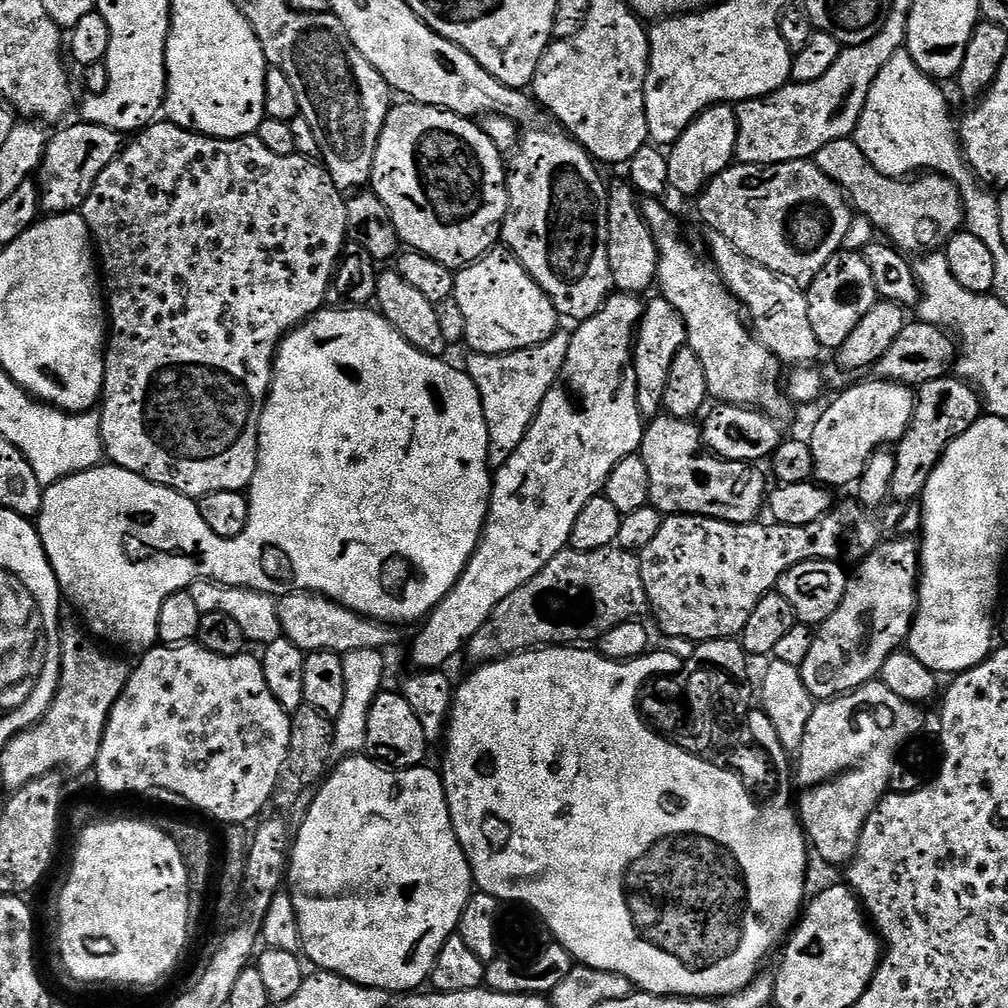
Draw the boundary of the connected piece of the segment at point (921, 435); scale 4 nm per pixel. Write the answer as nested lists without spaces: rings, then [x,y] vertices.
[[[949,374],[934,382],[919,385],[916,392],[914,418],[900,443],[895,445],[896,469],[892,479],[891,499],[919,501],[924,495],[926,482],[934,474],[944,452],[956,439],[982,415],[982,401],[979,392],[966,380]]]

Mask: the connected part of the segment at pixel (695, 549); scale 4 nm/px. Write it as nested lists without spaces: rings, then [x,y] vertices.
[[[859,502],[853,504],[837,503],[831,512],[828,512],[822,518],[818,518],[818,522],[810,522],[806,526],[786,526],[775,522],[767,522],[768,524],[760,524],[761,522],[753,522],[750,524],[731,524],[730,522],[722,522],[714,518],[706,518],[705,516],[670,516],[662,522],[662,530],[658,530],[658,534],[650,542],[650,546],[646,546],[638,554],[640,565],[642,566],[642,584],[646,586],[646,598],[651,615],[656,615],[656,620],[660,623],[660,632],[665,636],[673,636],[674,638],[686,638],[693,642],[703,642],[705,640],[730,640],[739,637],[743,632],[746,622],[750,619],[750,614],[754,614],[754,606],[758,606],[758,602],[766,593],[773,591],[779,585],[780,576],[786,574],[786,570],[790,570],[794,566],[798,566],[802,562],[810,562],[811,560],[829,560],[835,564],[843,564],[845,566],[855,566],[861,560],[865,560],[879,544],[882,543],[882,535],[880,536],[880,528],[876,525],[876,520],[871,511],[865,508]]]

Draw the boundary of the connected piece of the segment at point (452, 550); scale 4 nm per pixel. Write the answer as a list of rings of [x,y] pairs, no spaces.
[[[325,307],[289,332],[276,352],[272,390],[268,393],[268,403],[264,405],[260,419],[260,460],[256,463],[256,473],[250,485],[250,522],[246,522],[246,530],[242,530],[238,538],[218,538],[218,534],[202,522],[200,505],[193,497],[158,486],[111,462],[65,476],[58,483],[44,488],[44,501],[38,517],[40,541],[60,584],[63,599],[67,603],[69,600],[84,615],[83,623],[93,637],[133,648],[136,654],[157,643],[158,610],[162,610],[162,602],[166,602],[170,594],[191,589],[199,580],[224,584],[227,588],[253,588],[255,592],[266,592],[277,598],[289,592],[315,592],[317,596],[329,596],[360,616],[385,624],[401,626],[412,624],[415,620],[423,621],[446,598],[446,594],[450,594],[476,553],[488,517],[494,475],[488,462],[488,431],[482,398],[467,371],[446,361],[439,356],[428,356],[406,342],[400,331],[371,307]]]

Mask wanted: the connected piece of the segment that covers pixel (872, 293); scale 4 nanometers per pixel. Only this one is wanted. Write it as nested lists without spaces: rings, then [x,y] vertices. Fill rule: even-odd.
[[[841,250],[807,285],[806,295],[810,306],[810,326],[825,349],[839,350],[842,342],[850,338],[854,326],[870,314],[870,310],[881,299],[874,286],[874,274],[866,258],[856,250]]]

